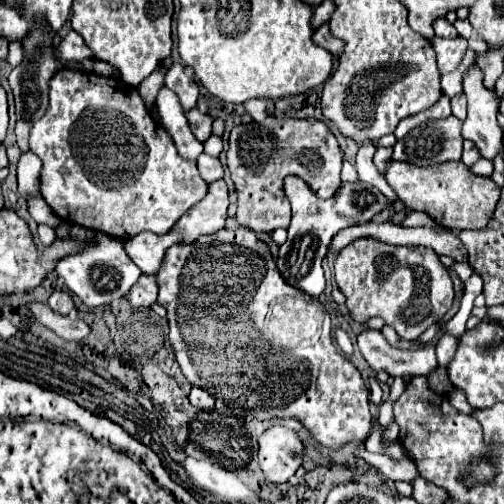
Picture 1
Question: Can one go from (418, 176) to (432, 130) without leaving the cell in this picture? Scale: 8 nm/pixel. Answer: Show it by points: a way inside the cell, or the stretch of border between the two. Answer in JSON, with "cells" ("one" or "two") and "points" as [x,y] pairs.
{"cells":"two","points":[[391,160],[394,162],[410,163],[412,166],[419,167],[437,166],[438,164],[461,160]]}

